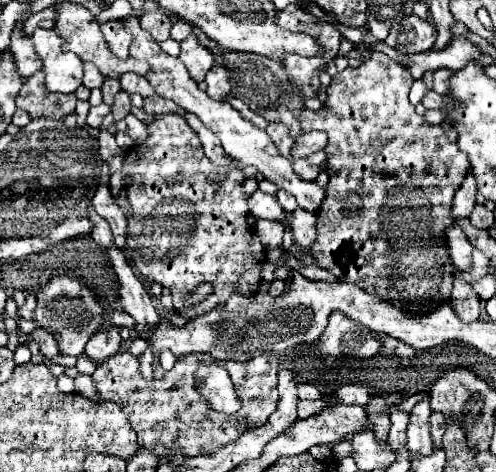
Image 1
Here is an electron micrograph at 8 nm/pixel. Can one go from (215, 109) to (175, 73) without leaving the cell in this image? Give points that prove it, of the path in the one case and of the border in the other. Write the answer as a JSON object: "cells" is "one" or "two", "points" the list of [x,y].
{"cells":"one","points":[[194,92]]}

